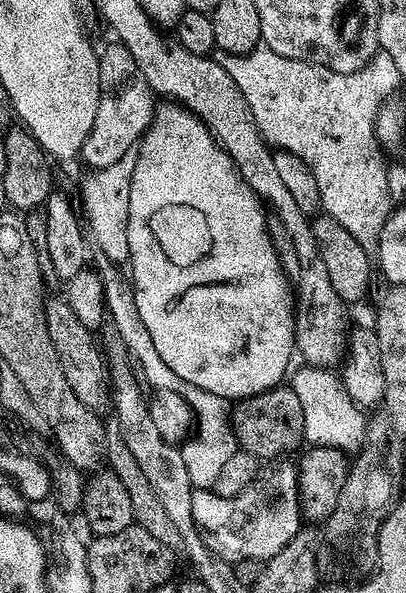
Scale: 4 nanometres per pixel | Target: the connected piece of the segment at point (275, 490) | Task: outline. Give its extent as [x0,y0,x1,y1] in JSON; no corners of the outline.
[191,462,301,562]

